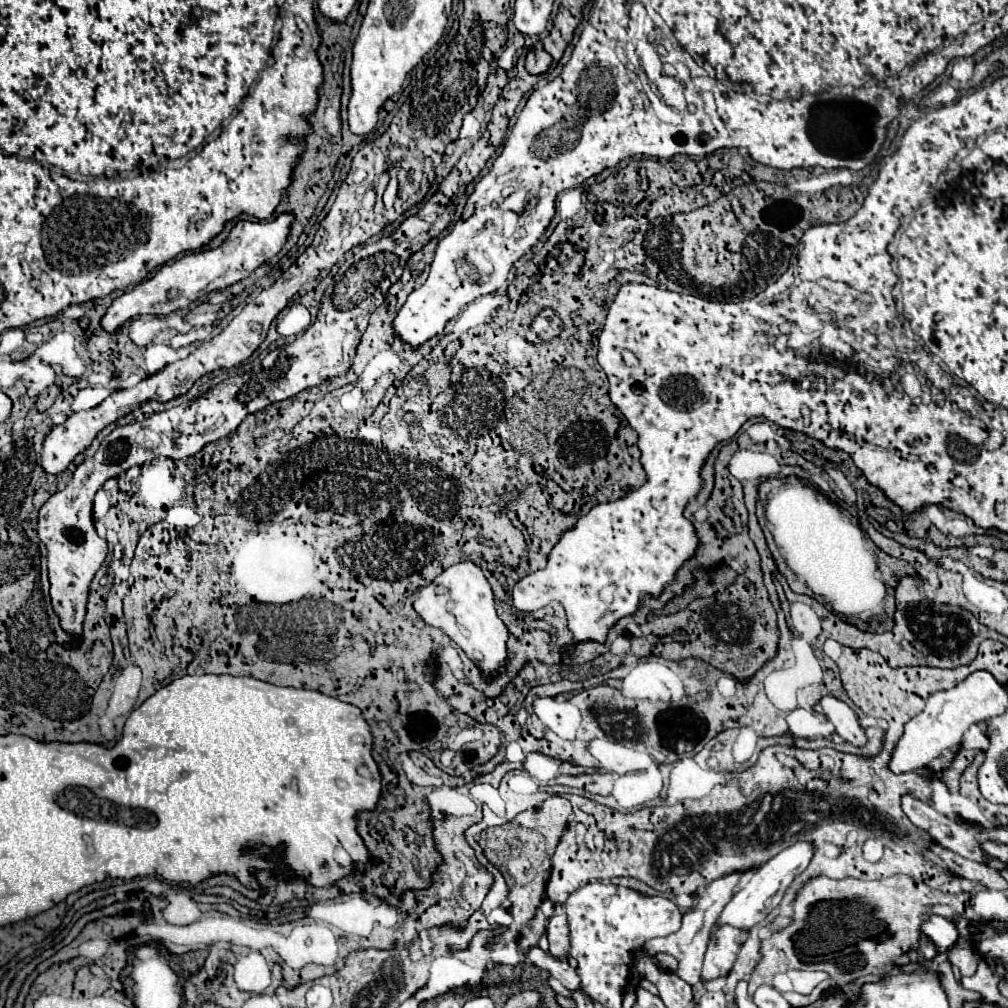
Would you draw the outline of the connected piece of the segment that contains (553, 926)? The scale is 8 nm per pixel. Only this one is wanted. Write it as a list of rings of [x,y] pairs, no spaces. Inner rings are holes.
[[[557,910],[555,916],[549,920],[547,924],[547,938],[551,944],[551,954],[557,960],[567,962],[569,958],[569,924],[567,924],[567,916],[563,910]]]

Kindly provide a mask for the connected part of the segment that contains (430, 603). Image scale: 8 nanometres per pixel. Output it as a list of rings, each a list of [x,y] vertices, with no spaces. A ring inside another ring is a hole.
[[[473,562],[453,564],[443,574],[439,574],[429,586],[421,588],[415,594],[413,606],[417,614],[425,620],[425,624],[439,628],[463,650],[467,658],[475,662],[483,676],[497,676],[507,670],[509,630],[497,616],[493,590],[479,566],[475,566]]]

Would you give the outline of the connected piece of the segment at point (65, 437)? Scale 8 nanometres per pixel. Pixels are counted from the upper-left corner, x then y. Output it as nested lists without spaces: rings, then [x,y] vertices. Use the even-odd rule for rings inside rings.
[[[117,394],[105,398],[99,406],[91,408],[91,410],[83,410],[83,412],[75,412],[67,418],[65,424],[55,426],[47,436],[45,436],[45,444],[43,444],[43,452],[41,452],[41,466],[45,472],[63,472],[67,470],[67,466],[73,462],[73,458],[77,454],[81,454],[91,442],[93,438],[111,422],[115,422],[117,418],[125,416],[129,412],[127,408],[127,400],[117,400]]]

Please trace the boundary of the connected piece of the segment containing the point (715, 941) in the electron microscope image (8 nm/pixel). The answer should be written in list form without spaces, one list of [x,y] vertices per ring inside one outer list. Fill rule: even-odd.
[[[723,926],[723,928],[713,928],[709,948],[705,952],[705,962],[703,962],[703,972],[701,980],[715,980],[721,976],[727,976],[735,964],[737,952],[739,952],[739,938],[747,936],[747,932],[739,932],[737,928]]]

